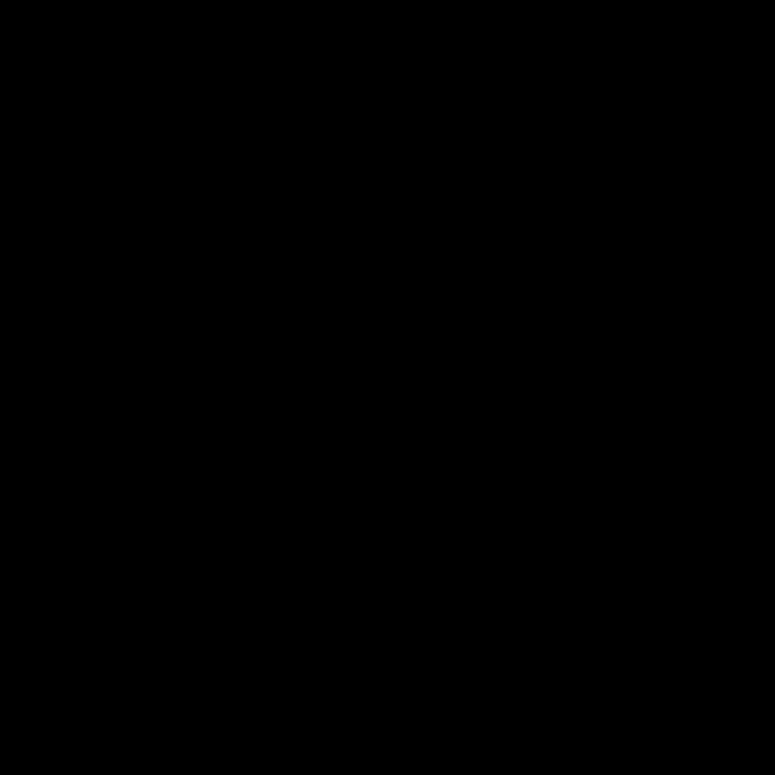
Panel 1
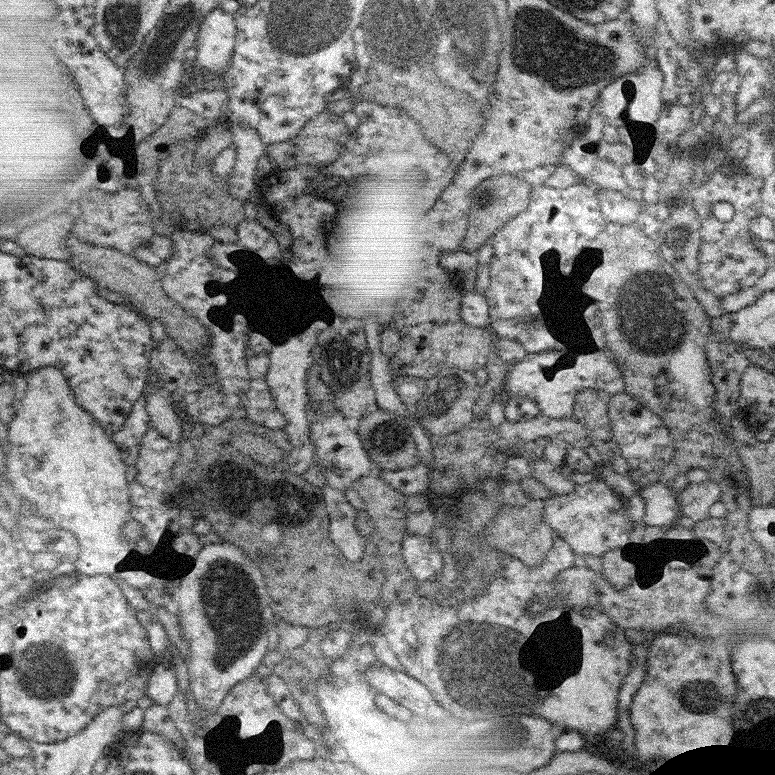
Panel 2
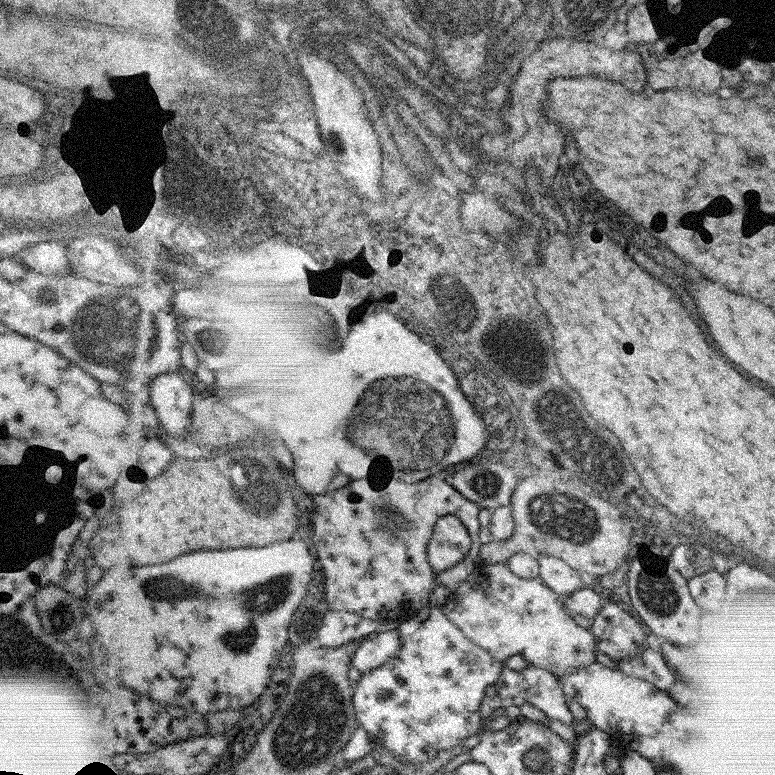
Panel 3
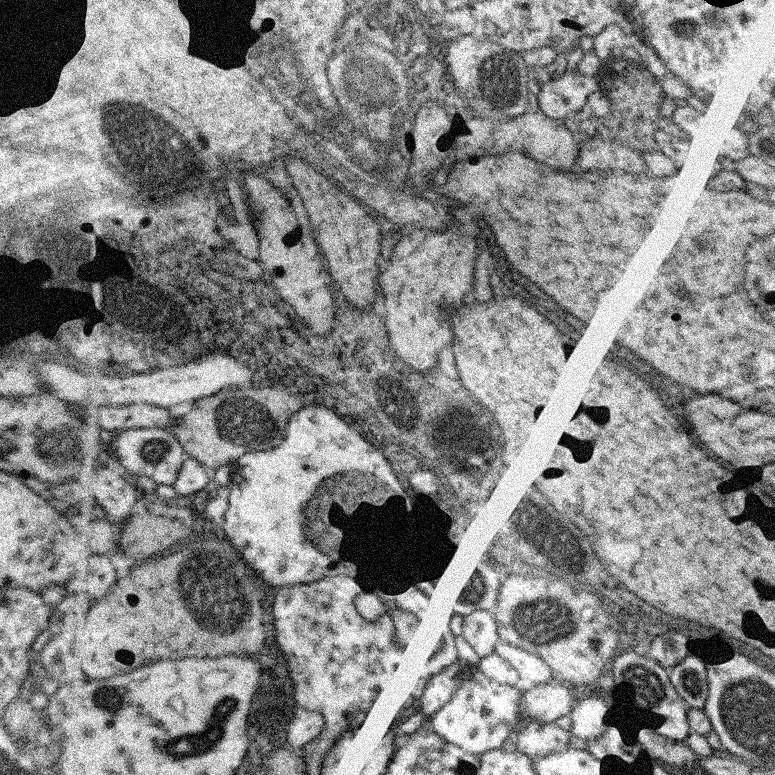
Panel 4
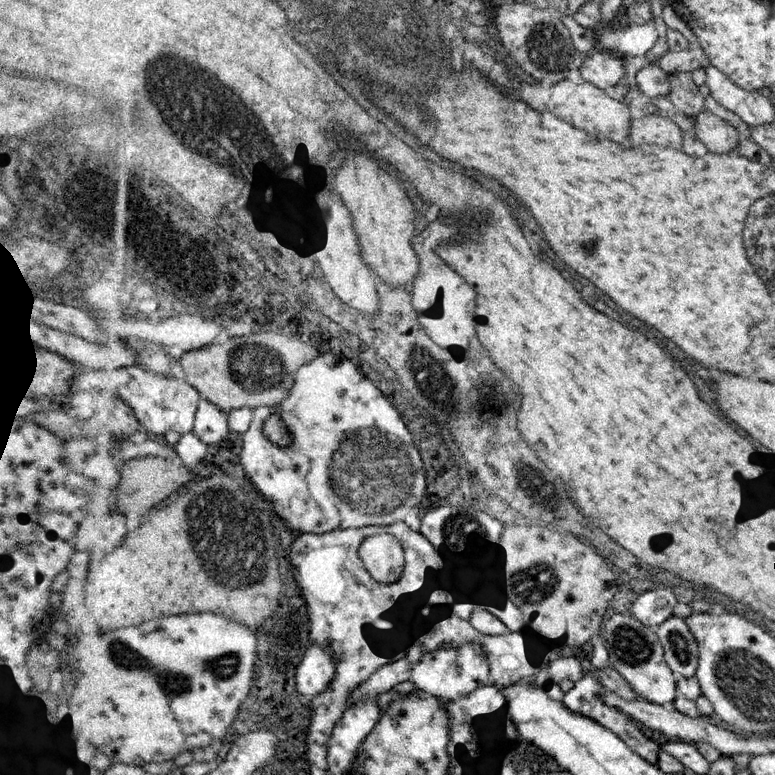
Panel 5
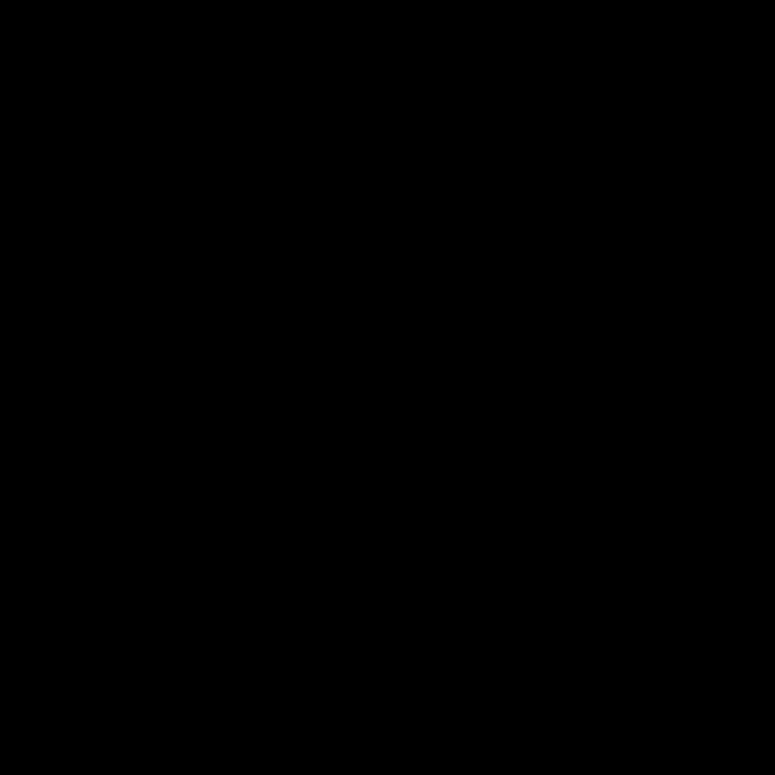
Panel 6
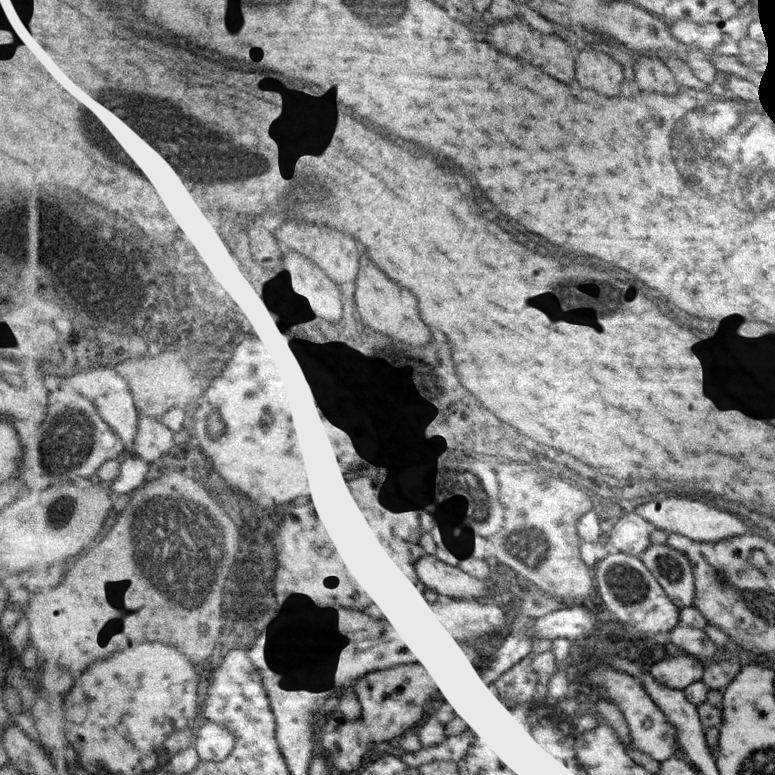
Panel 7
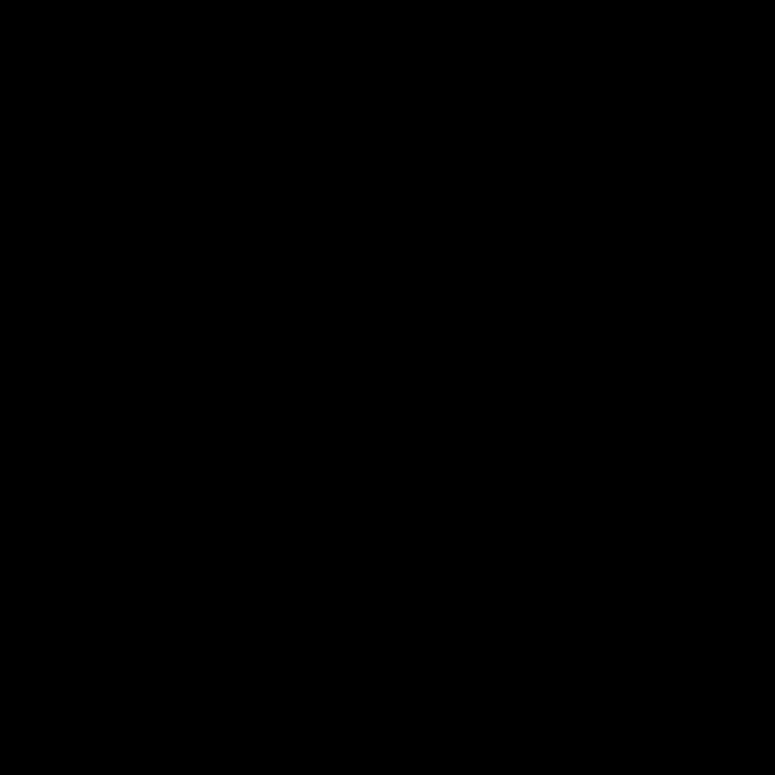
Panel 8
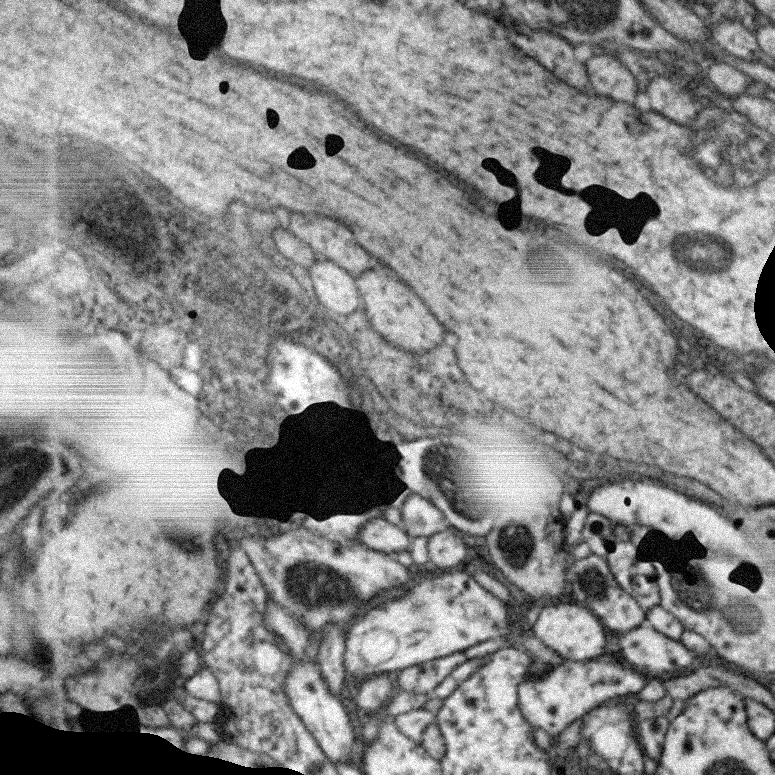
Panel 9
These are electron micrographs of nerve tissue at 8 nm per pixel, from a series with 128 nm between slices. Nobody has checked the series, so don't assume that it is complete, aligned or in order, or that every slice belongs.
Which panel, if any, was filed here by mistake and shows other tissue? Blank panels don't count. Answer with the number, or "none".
2

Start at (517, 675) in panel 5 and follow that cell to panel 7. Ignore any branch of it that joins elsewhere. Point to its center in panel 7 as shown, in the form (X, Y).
(440, 578)

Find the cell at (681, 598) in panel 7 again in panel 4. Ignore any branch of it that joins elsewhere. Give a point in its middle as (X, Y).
(690, 678)

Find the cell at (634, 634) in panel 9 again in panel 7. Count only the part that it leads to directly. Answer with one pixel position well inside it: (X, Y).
(696, 642)

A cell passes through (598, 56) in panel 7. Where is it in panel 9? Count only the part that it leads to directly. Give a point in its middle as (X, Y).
(608, 77)

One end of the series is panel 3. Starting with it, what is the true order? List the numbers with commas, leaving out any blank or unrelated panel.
3, 4, 5, 7, 9

